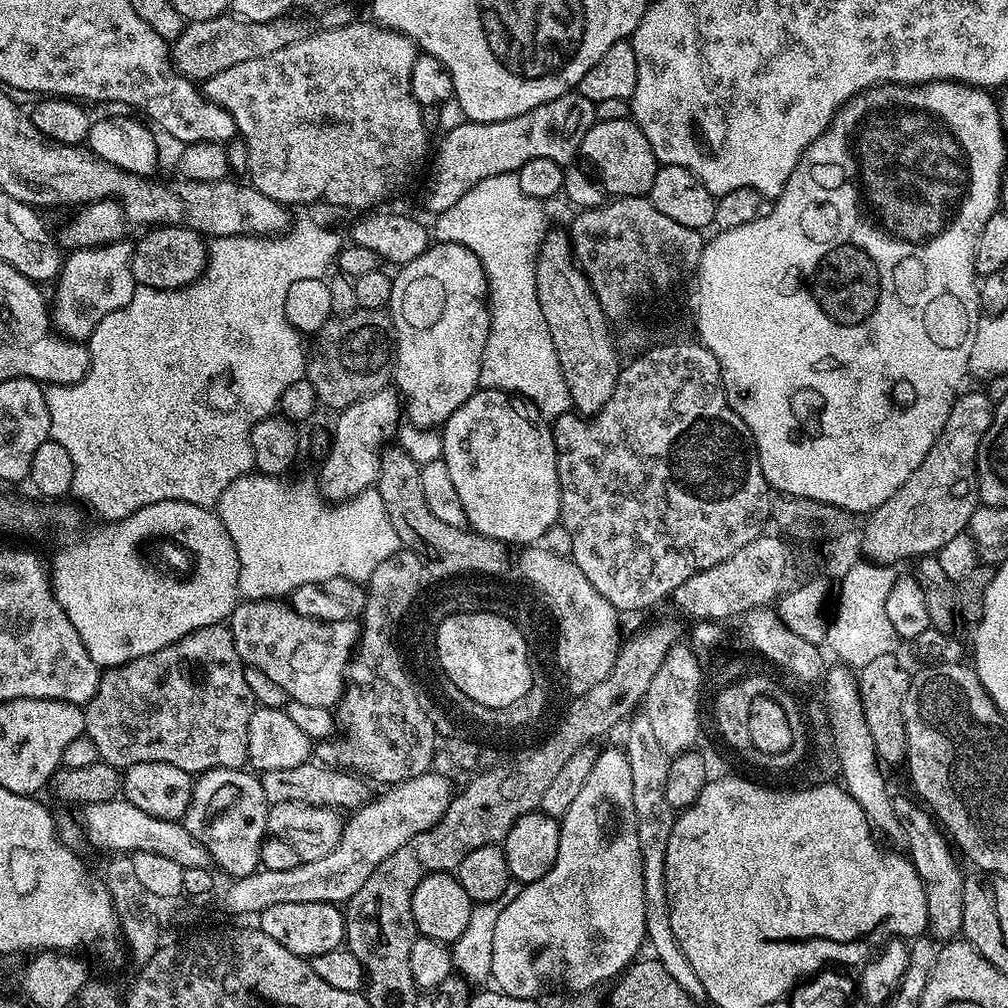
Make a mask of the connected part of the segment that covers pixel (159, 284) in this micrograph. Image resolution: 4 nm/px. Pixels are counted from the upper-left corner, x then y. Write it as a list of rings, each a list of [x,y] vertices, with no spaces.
[[[152,226],[147,229],[144,240],[135,241],[132,254],[132,273],[142,288],[186,288],[204,275],[208,264],[208,244],[205,237],[189,228]]]

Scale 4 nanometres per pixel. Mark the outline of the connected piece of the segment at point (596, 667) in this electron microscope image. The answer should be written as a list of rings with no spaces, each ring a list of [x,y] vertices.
[[[540,544],[527,545],[521,552],[518,563],[524,578],[539,585],[554,601],[559,620],[562,622],[560,660],[562,666],[582,680],[598,680],[612,672],[622,647],[618,619],[620,614],[591,585],[590,580],[571,557],[560,556]]]

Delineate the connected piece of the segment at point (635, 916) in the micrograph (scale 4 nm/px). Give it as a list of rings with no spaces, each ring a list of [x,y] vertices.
[[[605,747],[596,758],[592,769],[588,772],[588,777],[584,780],[584,785],[577,790],[576,797],[569,802],[568,809],[565,810],[564,816],[562,815],[560,820],[560,845],[558,846],[558,858],[554,858],[554,866],[550,866],[548,873],[542,878],[538,878],[538,882],[523,885],[519,889],[520,893],[504,909],[495,913],[497,921],[494,925],[493,964],[490,980],[491,983],[496,983],[493,985],[505,996],[536,1000],[539,992],[543,990],[544,984],[561,984],[562,987],[569,988],[572,994],[595,989],[602,985],[600,983],[603,980],[615,981],[624,969],[641,955],[640,947],[645,947],[646,898],[642,890],[642,854],[638,846],[638,826],[634,814],[634,786],[630,779],[630,762],[619,747],[608,749]]]

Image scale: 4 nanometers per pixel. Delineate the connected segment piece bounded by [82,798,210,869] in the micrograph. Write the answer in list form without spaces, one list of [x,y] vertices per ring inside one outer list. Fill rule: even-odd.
[[[123,798],[98,802],[97,804],[85,804],[82,812],[84,812],[84,828],[82,824],[82,832],[85,832],[89,840],[97,844],[98,847],[109,848],[112,854],[154,852],[170,858],[170,862],[178,862],[178,866],[182,866],[184,869],[188,867],[209,867],[210,857],[206,846],[202,842],[198,842],[198,838],[194,838],[194,834],[190,834],[190,830],[186,830],[184,823],[179,820],[154,818],[150,814],[146,814],[146,810],[138,810],[138,806],[134,806]]]

